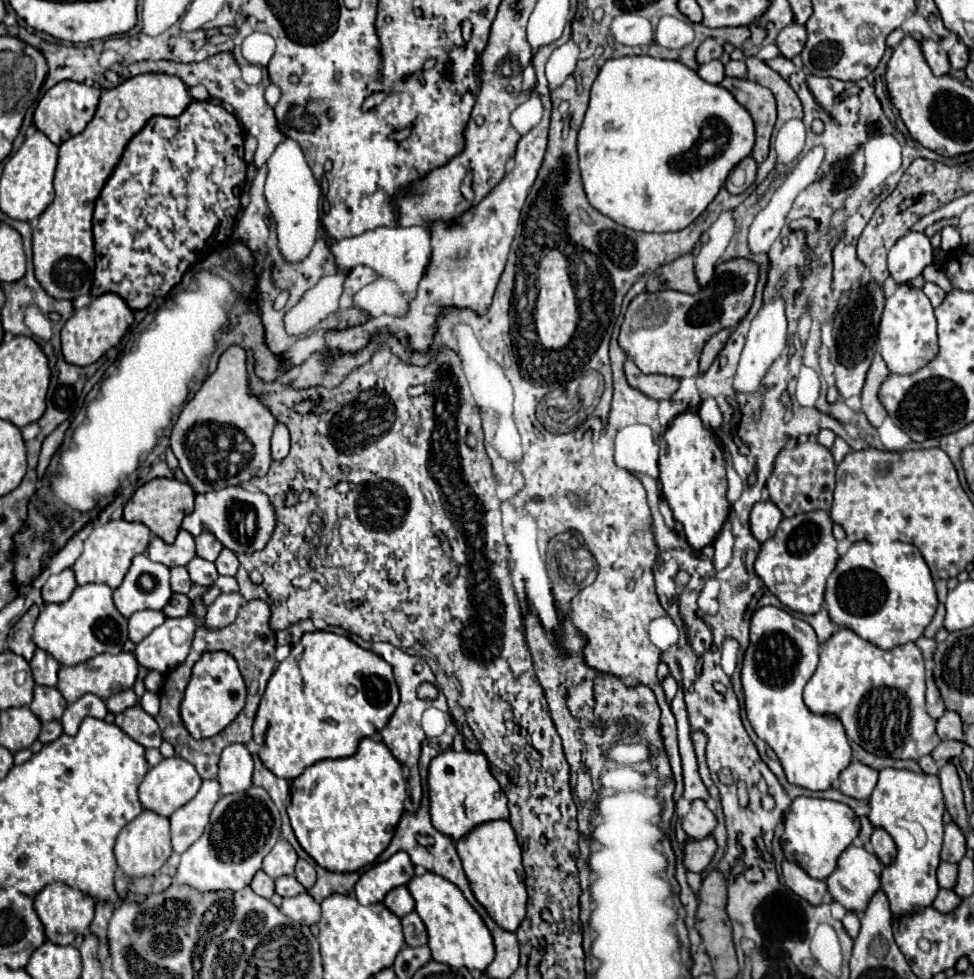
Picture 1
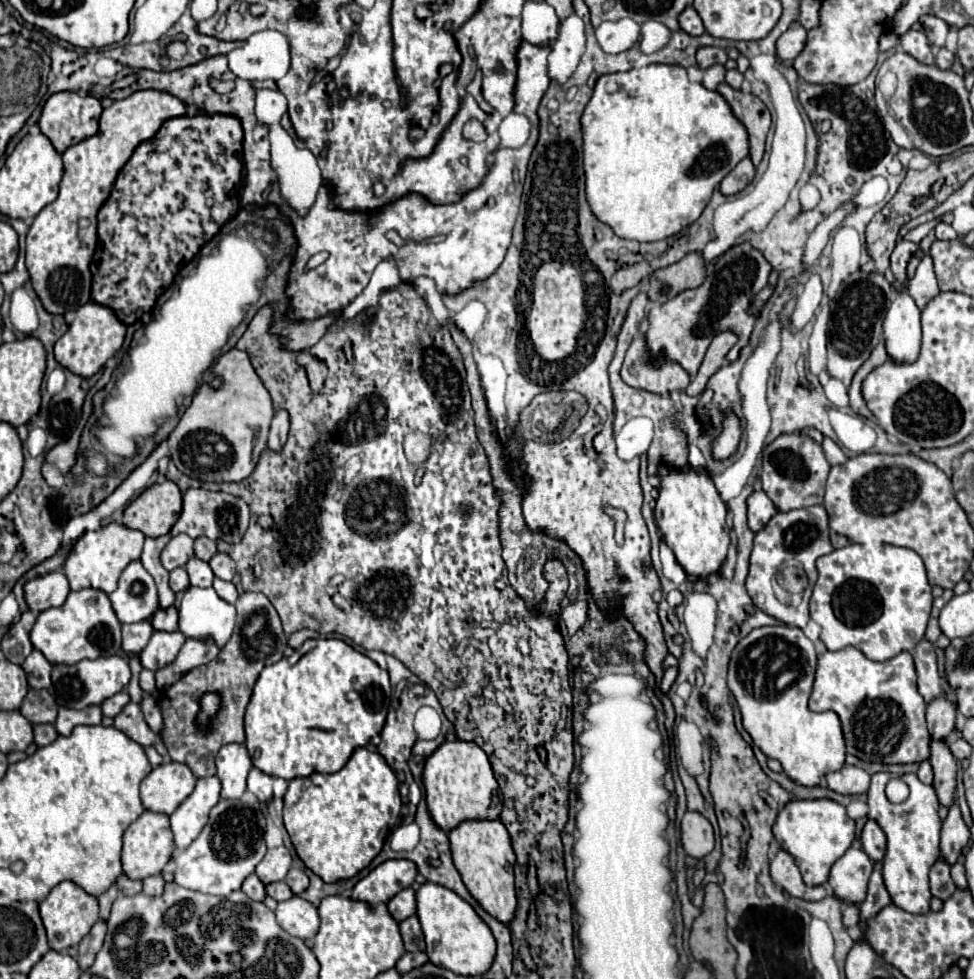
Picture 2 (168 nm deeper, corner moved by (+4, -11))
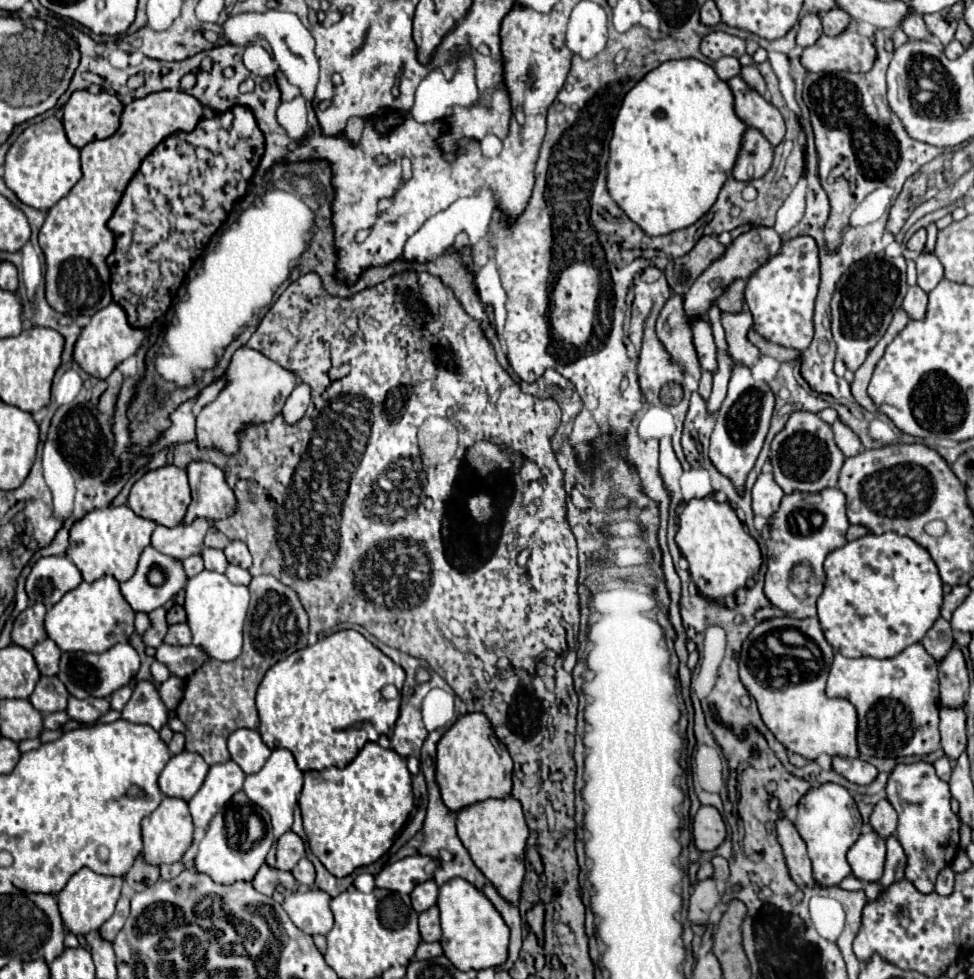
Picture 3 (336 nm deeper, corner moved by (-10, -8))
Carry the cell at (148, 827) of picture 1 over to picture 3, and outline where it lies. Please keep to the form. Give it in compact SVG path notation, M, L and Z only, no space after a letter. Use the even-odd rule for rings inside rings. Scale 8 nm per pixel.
M166 796L160 802L160 806L142 820L144 860L148 864L154 864L154 866L178 862L184 856L184 852L190 848L192 834L194 834L194 824L192 824L192 816L188 812L188 802L180 800L180 798Z

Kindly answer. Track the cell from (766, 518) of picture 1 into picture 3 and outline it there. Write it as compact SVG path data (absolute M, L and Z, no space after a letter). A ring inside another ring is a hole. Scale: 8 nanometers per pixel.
M760 474L756 478L754 488L752 488L752 510L754 510L754 514L768 518L772 512L776 512L782 496L784 496L784 492L774 482L774 476L772 474Z

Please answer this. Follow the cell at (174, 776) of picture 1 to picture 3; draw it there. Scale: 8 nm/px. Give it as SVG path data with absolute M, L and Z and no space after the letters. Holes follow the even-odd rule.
M184 750L172 756L170 762L164 766L158 778L158 786L166 796L190 800L200 790L208 768L210 766L200 754Z

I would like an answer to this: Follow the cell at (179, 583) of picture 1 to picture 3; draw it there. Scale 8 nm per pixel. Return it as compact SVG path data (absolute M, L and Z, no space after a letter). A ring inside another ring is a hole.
M196 554L196 556L188 556L184 560L184 570L186 570L186 576L192 578L196 574L200 574L204 570L204 562L202 562L202 556Z

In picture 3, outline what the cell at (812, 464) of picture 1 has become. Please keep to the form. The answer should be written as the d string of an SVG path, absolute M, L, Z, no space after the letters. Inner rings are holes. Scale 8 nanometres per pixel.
M792 412L792 416L786 420L784 428L772 440L770 462L774 466L774 478L786 494L792 494L794 490L798 490L798 492L820 492L828 486L836 486L840 468L844 464L844 454L840 452L840 448L834 442L830 424L826 424L818 414L814 414L814 412Z

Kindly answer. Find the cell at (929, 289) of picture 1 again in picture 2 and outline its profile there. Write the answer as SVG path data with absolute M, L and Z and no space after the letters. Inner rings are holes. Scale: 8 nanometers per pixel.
M930 255L922 257L922 261L916 269L916 275L908 281L908 293L914 297L914 301L920 309L926 307L926 303L930 303L930 299L934 299L934 295L940 293L936 275L934 275L934 263L932 263Z

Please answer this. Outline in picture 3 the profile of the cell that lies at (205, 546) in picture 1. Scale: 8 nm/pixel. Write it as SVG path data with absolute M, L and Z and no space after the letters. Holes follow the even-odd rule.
M214 526L208 528L206 538L204 538L204 546L210 546L210 548L218 548L218 550L222 550L228 542L230 542L230 540L228 540L220 530L216 530Z

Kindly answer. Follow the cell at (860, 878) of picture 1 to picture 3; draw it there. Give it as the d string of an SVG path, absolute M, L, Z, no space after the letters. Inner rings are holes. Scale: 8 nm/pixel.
M872 830L868 834L860 834L860 838L852 844L852 848L848 850L848 864L860 880L874 882L882 876L884 856L884 838L876 836L876 832Z

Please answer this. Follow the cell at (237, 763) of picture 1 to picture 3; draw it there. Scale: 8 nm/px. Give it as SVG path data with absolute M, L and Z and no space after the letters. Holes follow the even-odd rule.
M238 728L228 738L228 750L232 760L246 772L258 772L264 766L264 760L270 756L270 748L262 742L258 730Z

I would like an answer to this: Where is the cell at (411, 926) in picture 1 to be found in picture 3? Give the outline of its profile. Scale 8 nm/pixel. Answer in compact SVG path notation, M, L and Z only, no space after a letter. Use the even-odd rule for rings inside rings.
M432 906L420 914L420 934L424 942L438 942L442 938L438 906Z

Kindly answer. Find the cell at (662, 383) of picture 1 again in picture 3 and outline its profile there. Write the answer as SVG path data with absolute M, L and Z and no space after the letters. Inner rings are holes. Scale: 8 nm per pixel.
M674 294L668 298L656 322L656 334L672 354L672 360L678 362L694 380L700 380L702 370L692 344L692 320L684 312L684 296Z

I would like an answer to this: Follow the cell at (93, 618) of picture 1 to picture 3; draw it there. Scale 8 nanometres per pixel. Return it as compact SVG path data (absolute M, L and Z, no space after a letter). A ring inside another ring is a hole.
M102 576L94 582L82 582L66 592L46 614L46 632L64 652L106 652L118 642L128 642L134 632L134 612L128 608L114 576Z

